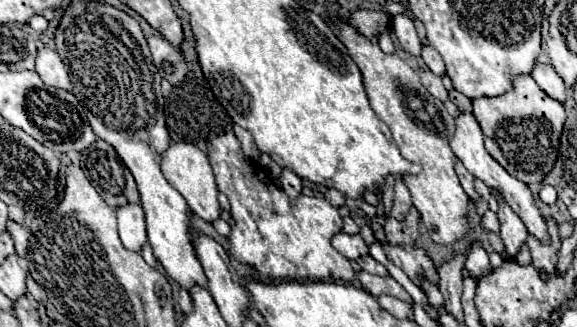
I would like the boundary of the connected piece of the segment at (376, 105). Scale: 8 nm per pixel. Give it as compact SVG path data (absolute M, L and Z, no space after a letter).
M345 20L335 22L335 32L347 46L351 58L357 62L363 74L371 108L389 126L401 156L421 164L423 168L417 176L405 176L405 184L411 190L413 204L419 210L423 224L437 244L455 244L469 230L467 210L471 200L455 174L457 158L447 142L447 134L451 136L455 128L453 116L447 112L447 108L443 108L441 100L425 92L425 86L421 84L417 72L397 54L385 54L379 46L371 44Z

